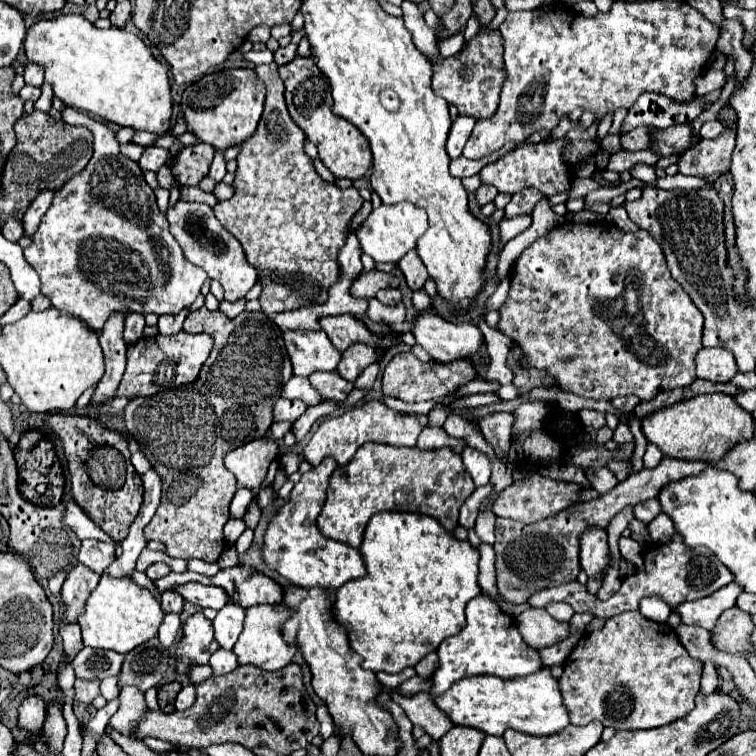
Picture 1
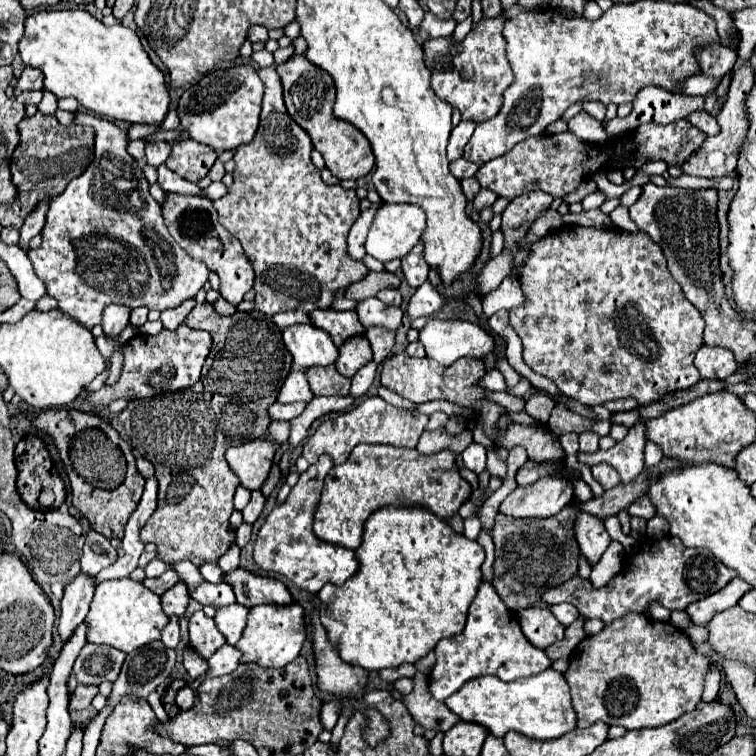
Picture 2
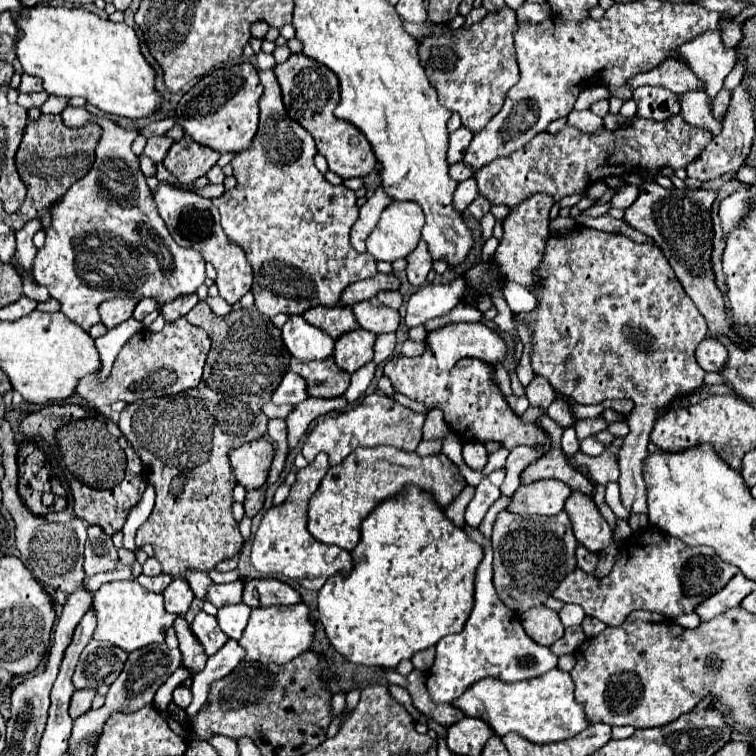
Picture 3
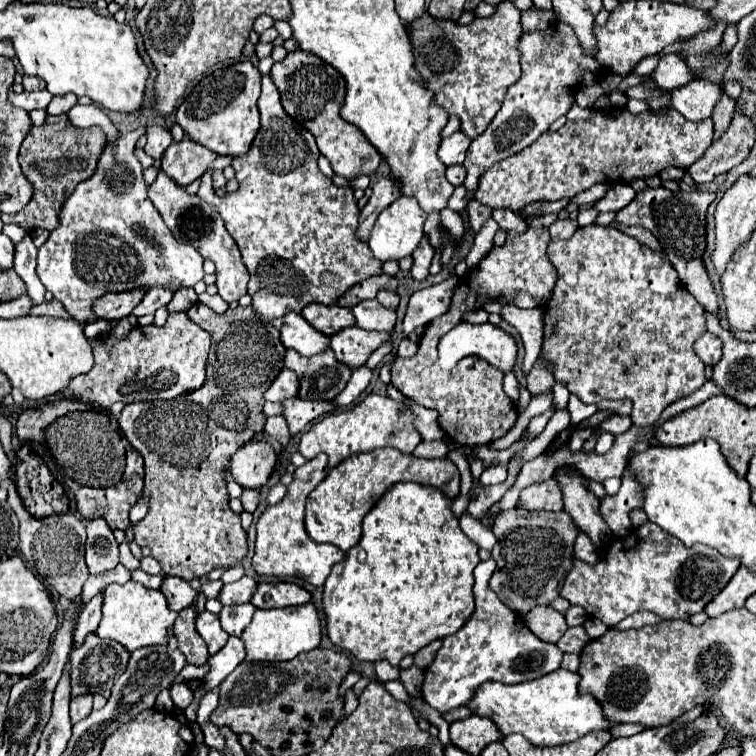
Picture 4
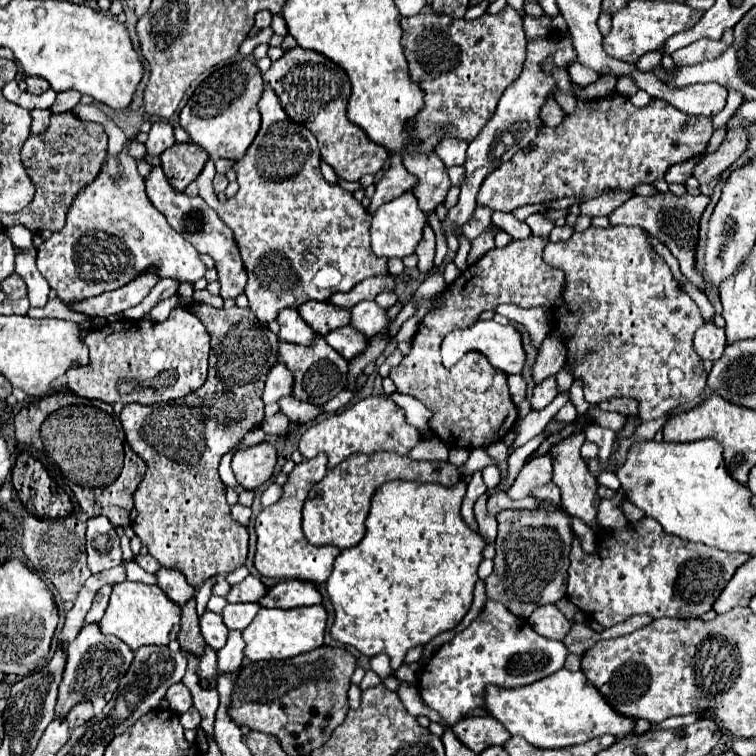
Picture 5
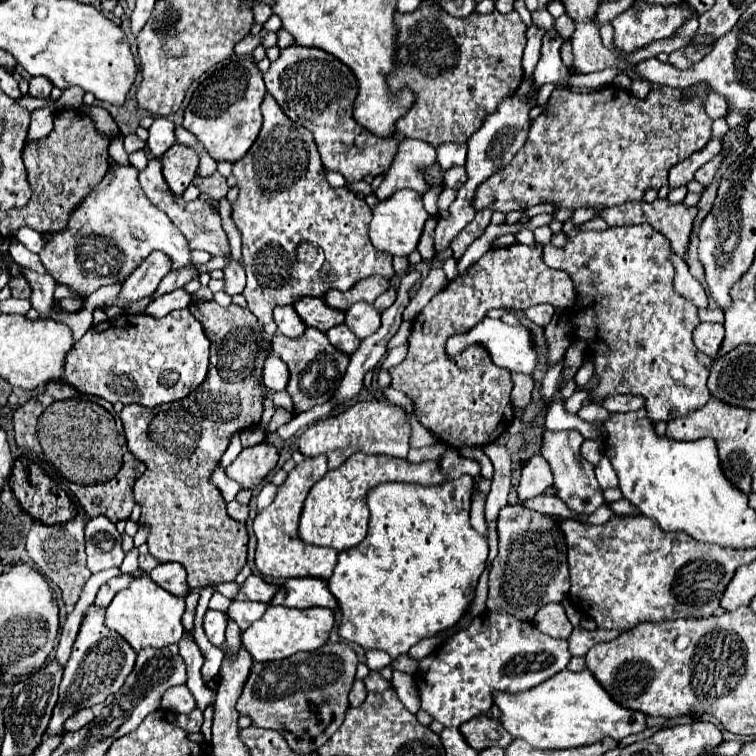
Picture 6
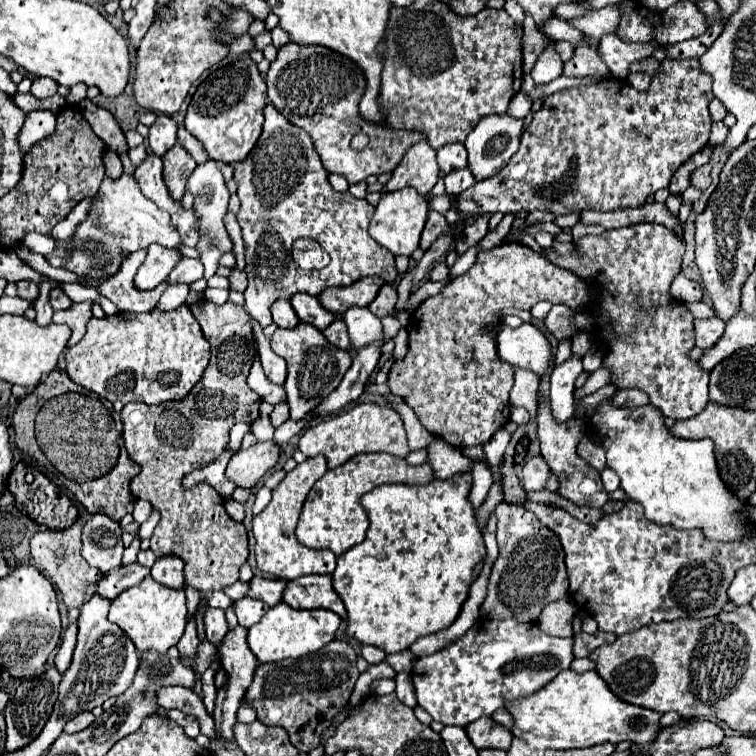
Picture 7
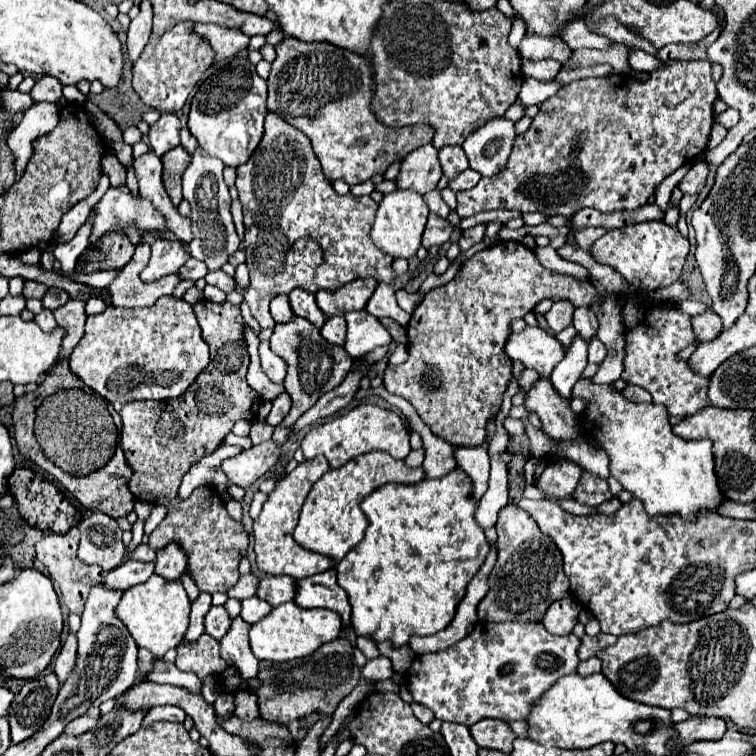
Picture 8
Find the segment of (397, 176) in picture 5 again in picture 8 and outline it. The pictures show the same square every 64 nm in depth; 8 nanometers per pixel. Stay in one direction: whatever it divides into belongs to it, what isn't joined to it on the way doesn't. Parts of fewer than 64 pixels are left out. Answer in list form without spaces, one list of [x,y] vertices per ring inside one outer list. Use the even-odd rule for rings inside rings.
[[[424,144],[402,160],[396,182],[398,188],[412,188],[418,194],[426,194],[438,186],[440,176],[442,168],[438,160],[438,148],[434,144]]]

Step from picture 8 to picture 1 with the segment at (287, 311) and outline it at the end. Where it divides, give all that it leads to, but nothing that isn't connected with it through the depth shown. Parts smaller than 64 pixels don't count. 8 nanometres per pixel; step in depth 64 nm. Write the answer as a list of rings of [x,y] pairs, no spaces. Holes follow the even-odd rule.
[[[288,330],[284,344],[292,360],[294,374],[310,376],[316,370],[336,370],[340,350],[332,346],[324,330]]]

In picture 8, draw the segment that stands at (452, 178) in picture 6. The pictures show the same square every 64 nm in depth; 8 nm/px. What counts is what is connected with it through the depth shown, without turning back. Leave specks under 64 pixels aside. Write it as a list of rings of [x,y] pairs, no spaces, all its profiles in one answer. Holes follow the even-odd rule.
[[[466,170],[464,174],[460,174],[460,176],[456,176],[454,180],[450,180],[448,186],[450,186],[454,192],[460,192],[460,190],[464,190],[464,188],[472,188],[472,186],[476,186],[480,178],[482,178],[482,176],[480,176],[478,172],[474,172],[474,170]]]

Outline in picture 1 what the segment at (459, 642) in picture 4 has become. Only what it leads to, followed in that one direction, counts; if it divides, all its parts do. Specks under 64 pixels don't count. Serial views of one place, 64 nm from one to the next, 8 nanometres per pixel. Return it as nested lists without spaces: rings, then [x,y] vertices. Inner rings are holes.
[[[480,594],[468,602],[466,628],[460,634],[442,640],[436,652],[440,662],[432,676],[432,688],[430,688],[432,696],[444,694],[446,690],[452,688],[452,684],[468,676],[494,674],[502,678],[514,678],[514,676],[528,676],[544,668],[540,654],[522,640],[518,628],[514,626],[514,618],[502,612],[496,600],[488,594]]]

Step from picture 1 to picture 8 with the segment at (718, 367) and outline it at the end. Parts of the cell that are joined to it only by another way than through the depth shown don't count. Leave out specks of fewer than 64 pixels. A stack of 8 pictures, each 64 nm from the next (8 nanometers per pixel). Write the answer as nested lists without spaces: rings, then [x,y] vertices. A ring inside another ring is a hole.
[[[706,308],[706,312],[692,316],[692,328],[700,342],[708,342],[720,334],[722,322],[720,322],[720,316],[712,308]]]

